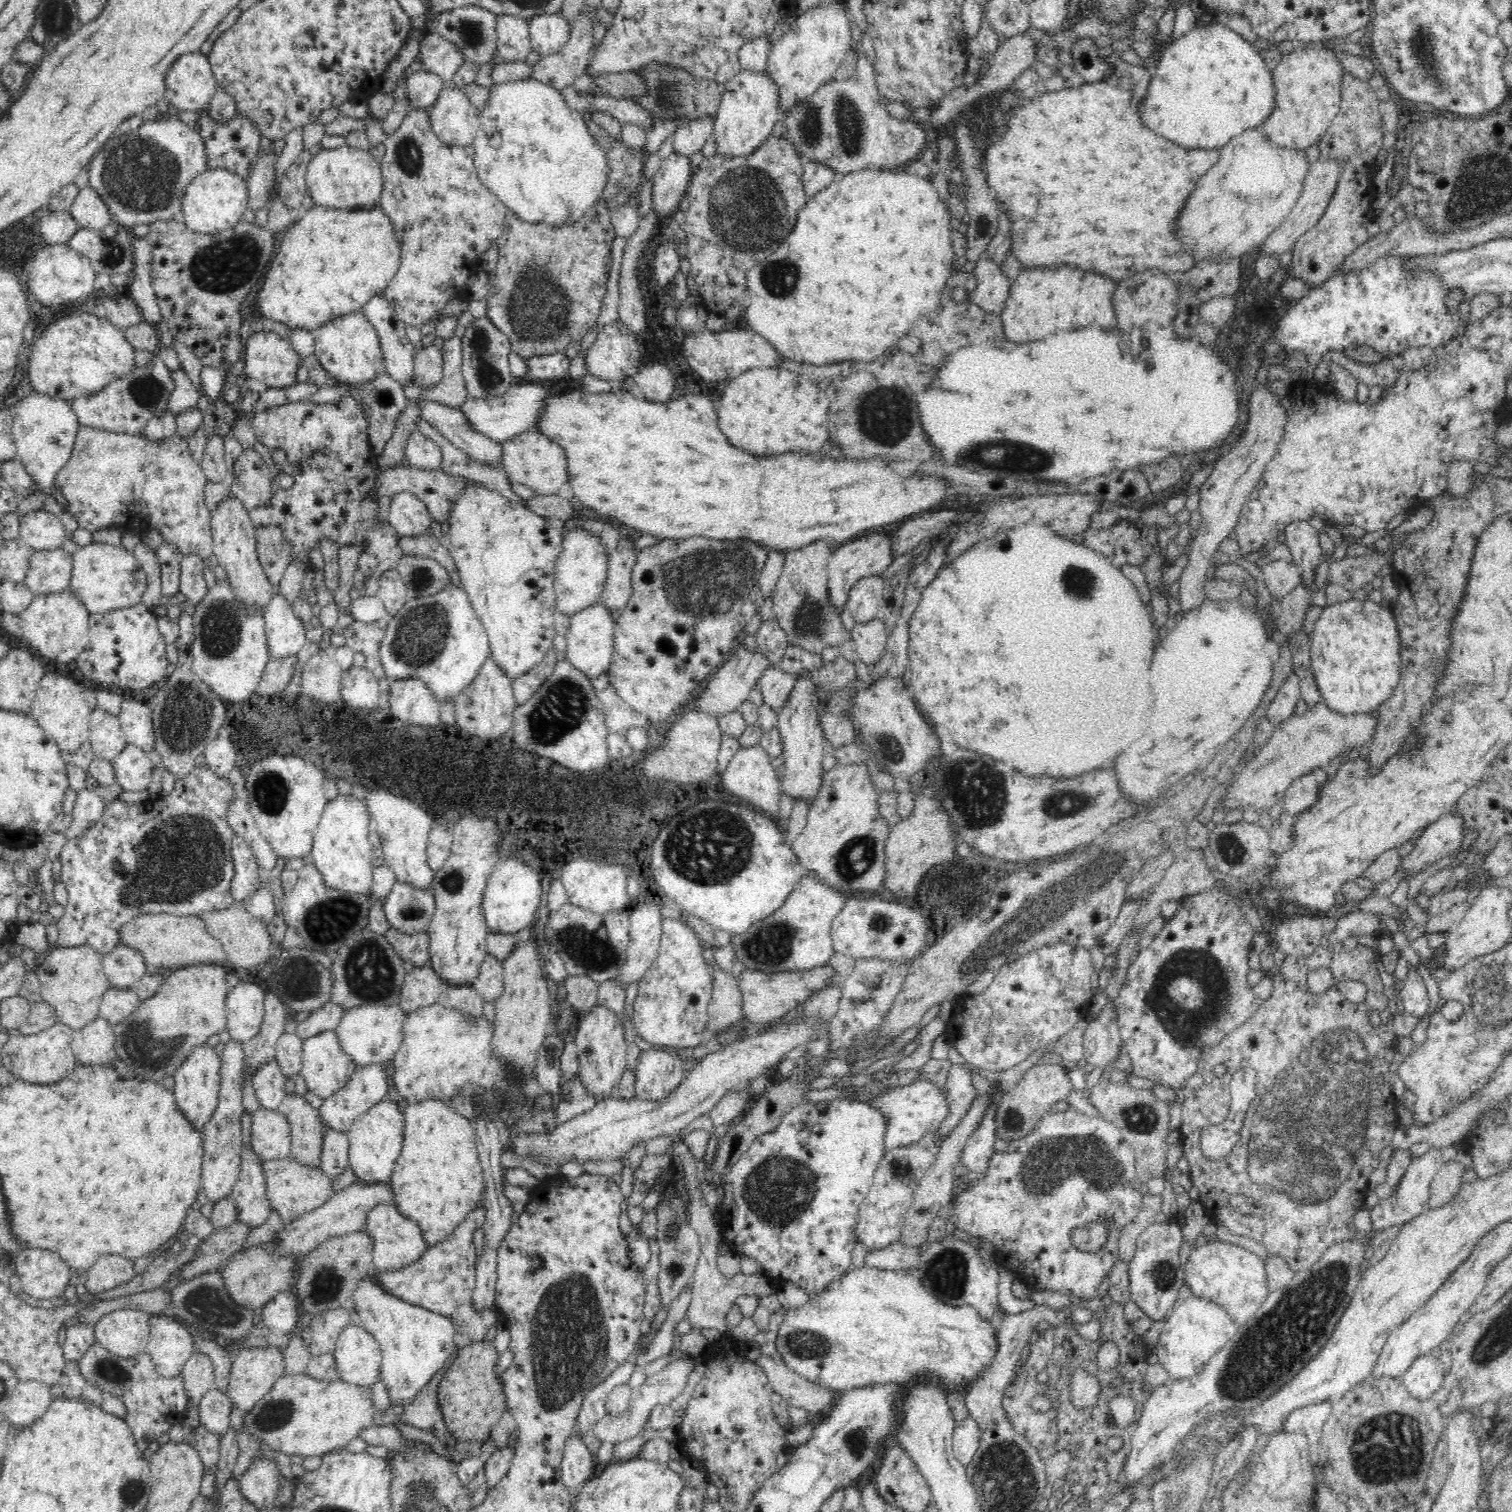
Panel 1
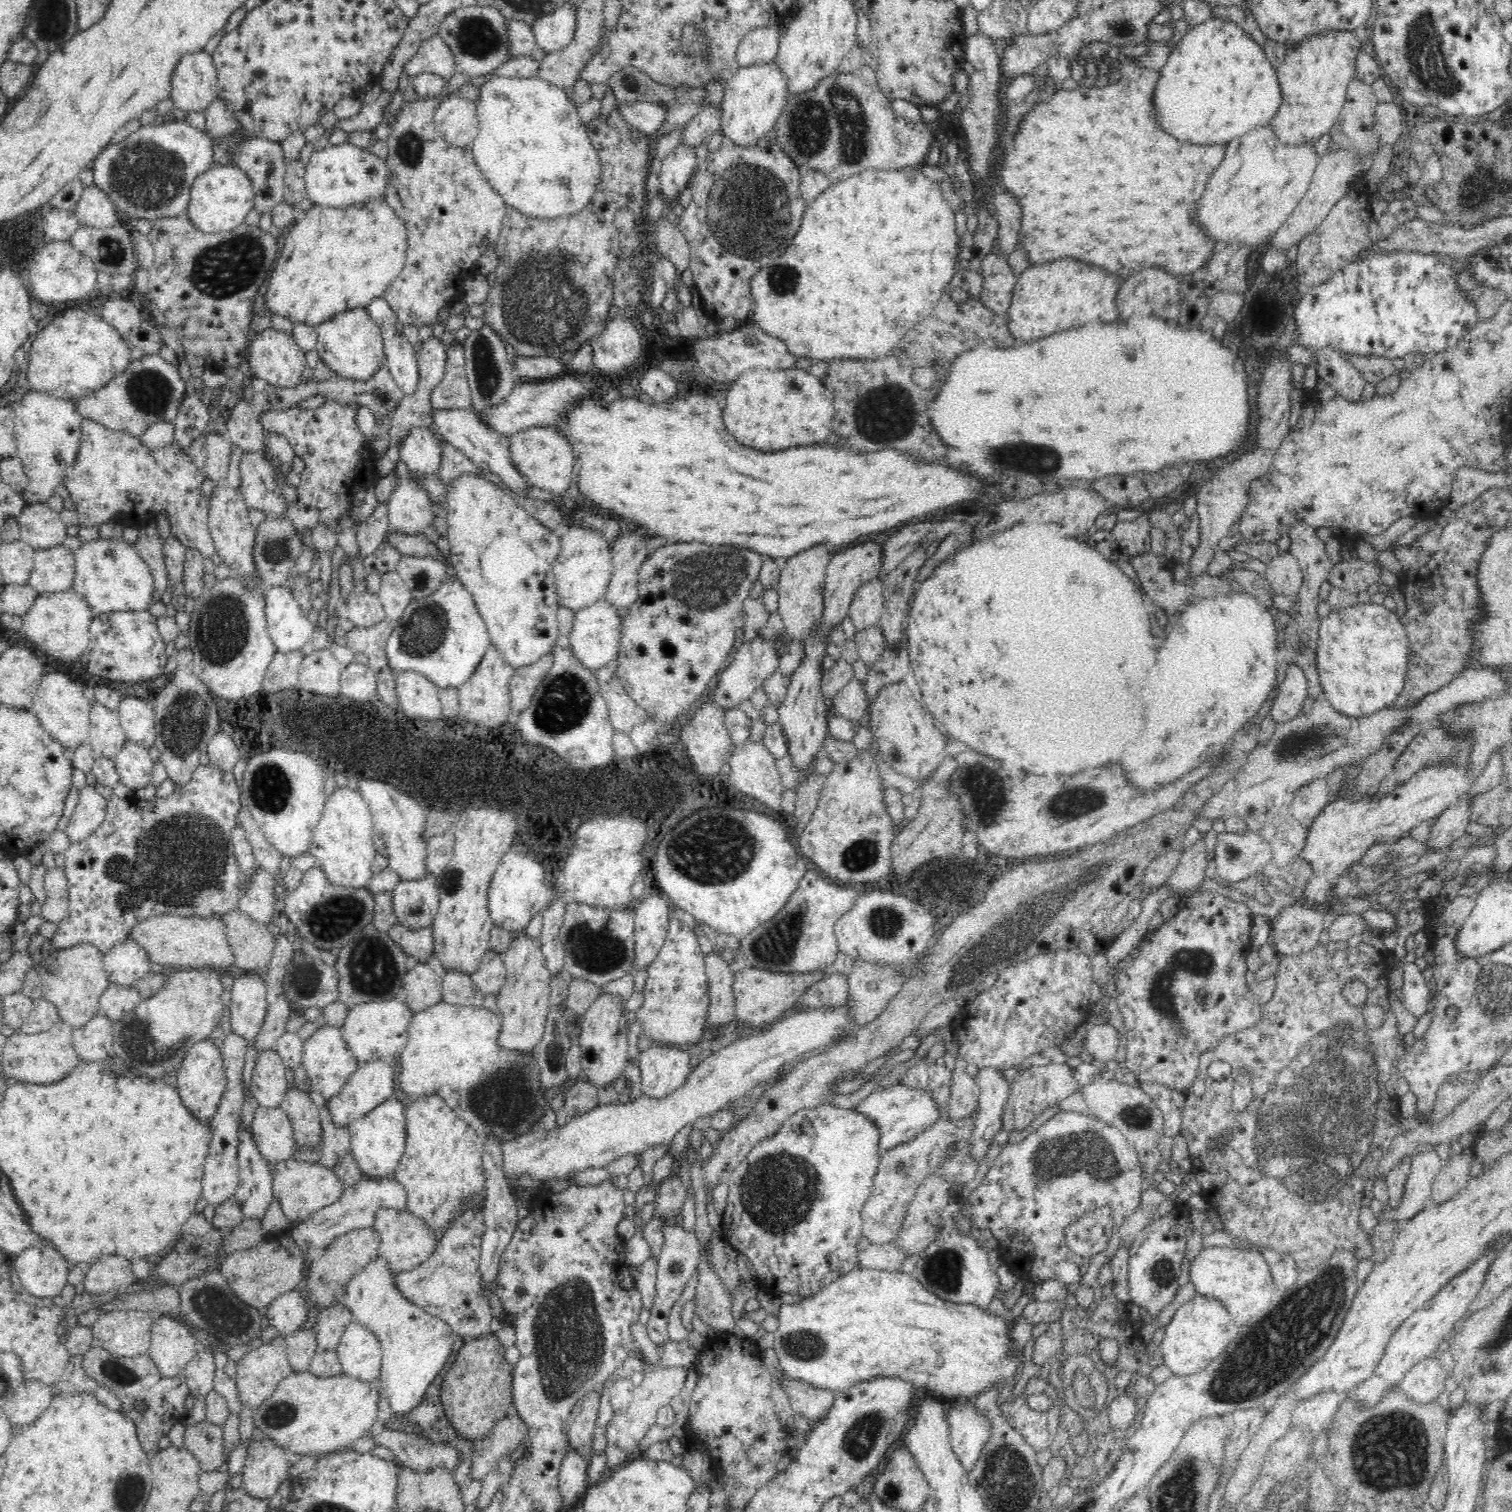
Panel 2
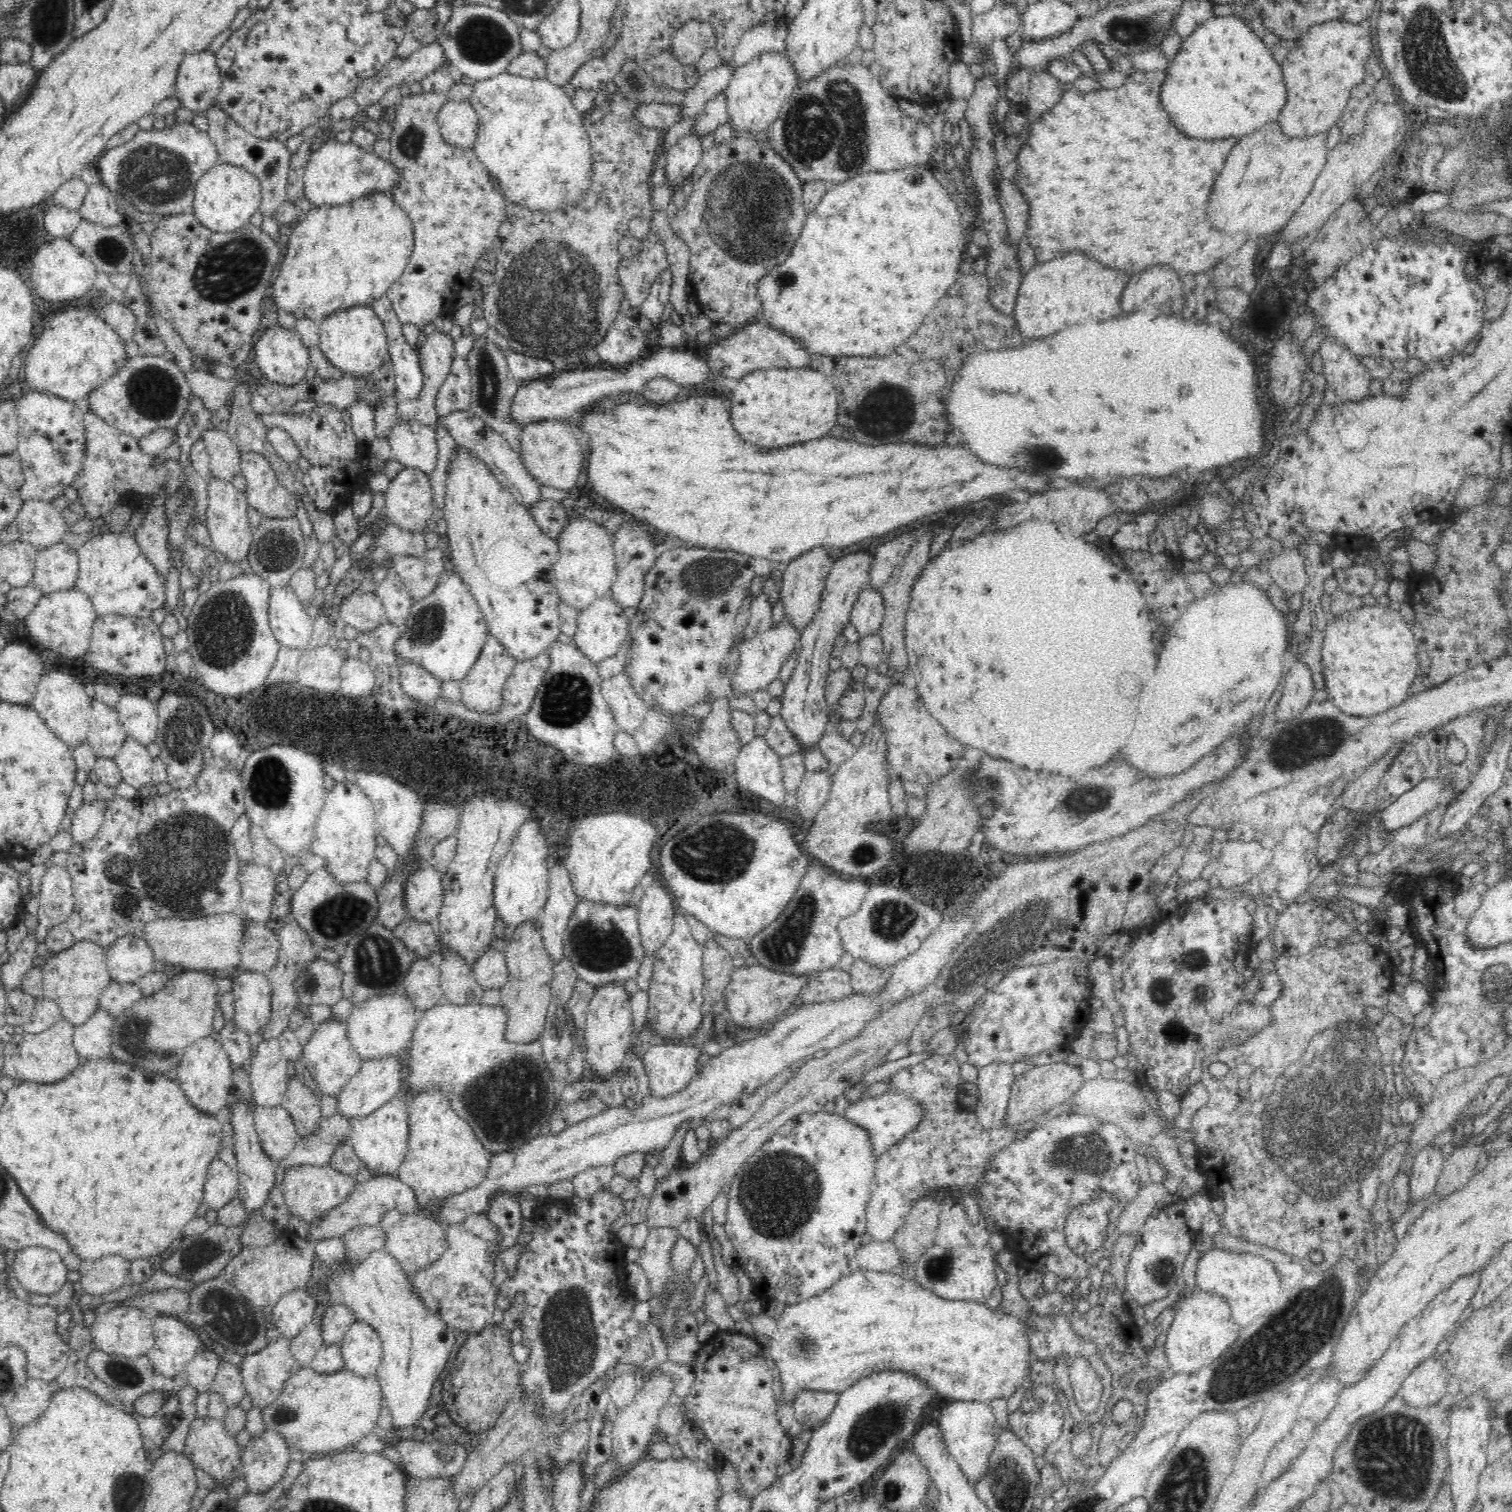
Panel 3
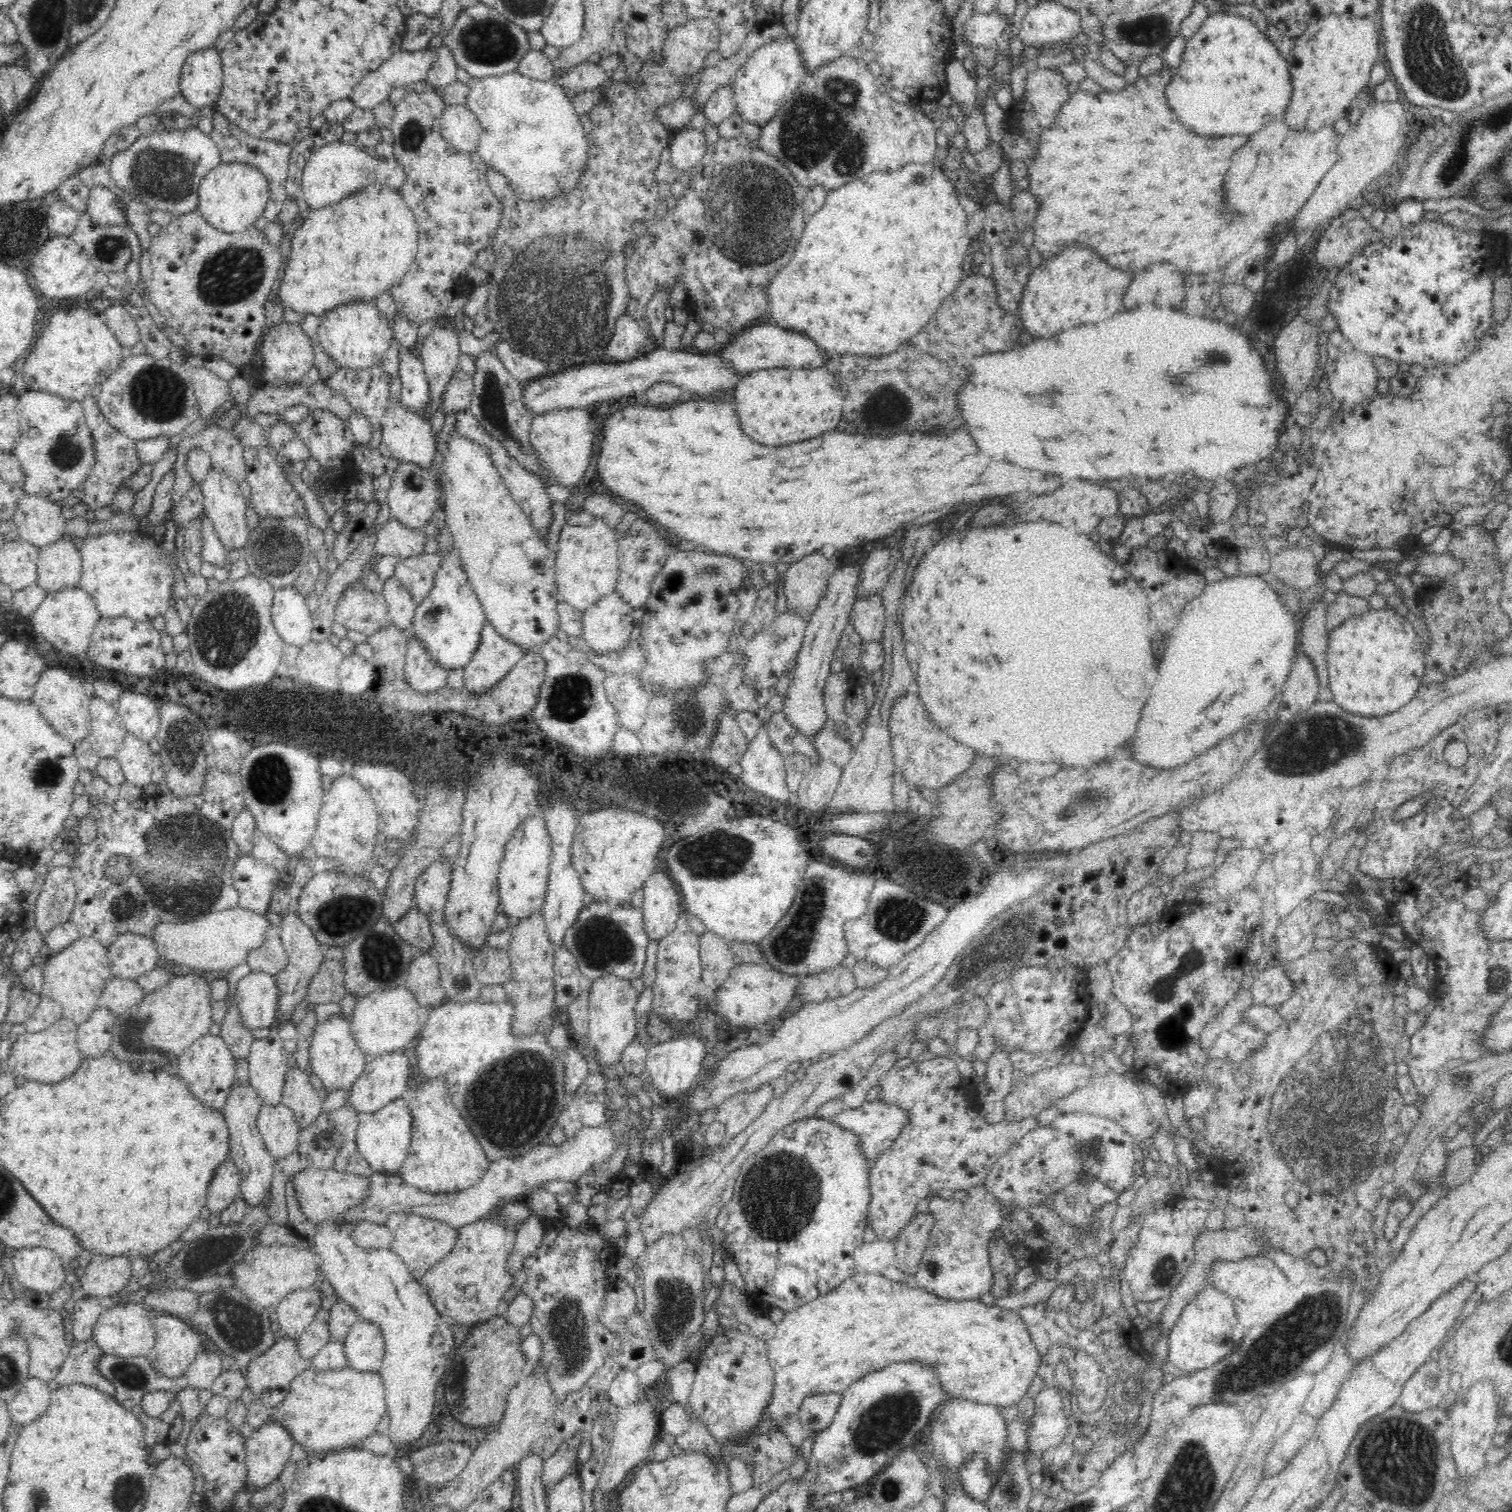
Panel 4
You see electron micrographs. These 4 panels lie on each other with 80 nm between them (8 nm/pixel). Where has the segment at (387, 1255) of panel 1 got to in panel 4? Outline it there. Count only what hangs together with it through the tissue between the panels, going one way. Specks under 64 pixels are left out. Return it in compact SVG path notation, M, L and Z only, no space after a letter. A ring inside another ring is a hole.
M414 1212L392 1213L385 1230L388 1235L385 1245L399 1256L413 1274L426 1272L450 1255L459 1238L459 1233L450 1224L430 1220Z

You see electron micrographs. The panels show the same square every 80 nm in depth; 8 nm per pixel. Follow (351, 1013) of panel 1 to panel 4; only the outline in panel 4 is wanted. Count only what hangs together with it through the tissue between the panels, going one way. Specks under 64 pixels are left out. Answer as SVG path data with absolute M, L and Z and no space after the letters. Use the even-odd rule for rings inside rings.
M406 986L394 987L392 990L377 990L358 1000L350 1022L352 1022L354 1041L360 1050L368 1056L376 1056L382 1053L402 1053L410 1048L420 1030L418 1016L412 1016L414 1008L416 1010L420 1008L418 1004L414 993L406 990Z

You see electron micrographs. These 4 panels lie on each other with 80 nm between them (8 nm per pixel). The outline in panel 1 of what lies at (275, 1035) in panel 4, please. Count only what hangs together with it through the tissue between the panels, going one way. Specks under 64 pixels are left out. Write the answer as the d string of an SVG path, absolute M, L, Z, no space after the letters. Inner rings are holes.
M274 1058L259 1066L253 1072L251 1080L260 1107L278 1109L287 1095L284 1090L286 1079L278 1061Z

